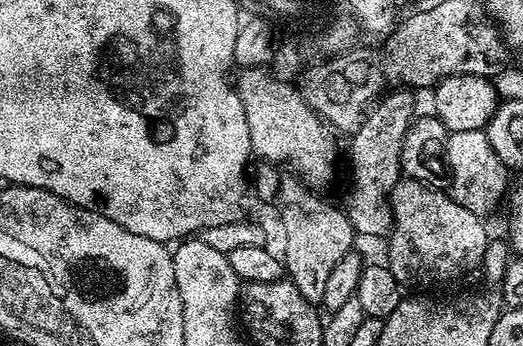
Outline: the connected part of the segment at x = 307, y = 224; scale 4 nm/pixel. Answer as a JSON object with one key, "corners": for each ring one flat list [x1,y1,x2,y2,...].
{"corners":[[294,174,284,175,279,181,278,203,287,204,283,208,283,236,287,241,283,244,281,259,293,286,301,290,301,298,316,306,322,305,325,298,329,270,333,270,333,265,352,251,354,244,351,243,357,240,357,233,346,211,319,196,322,195,308,188]]}

